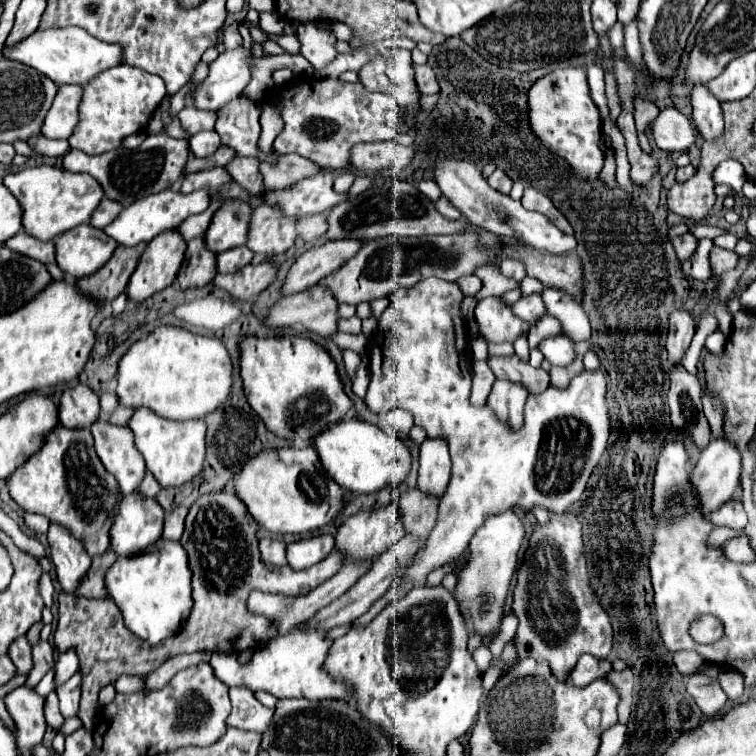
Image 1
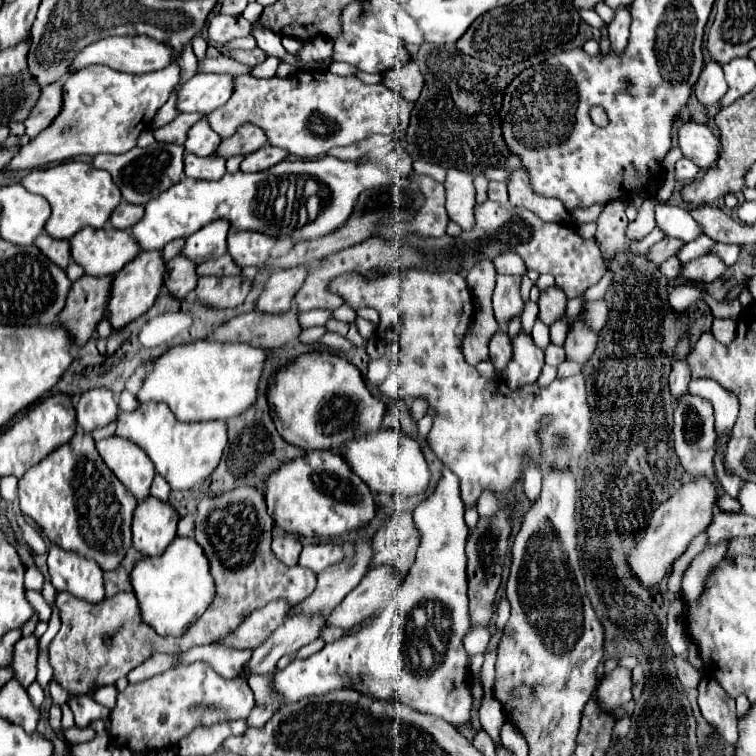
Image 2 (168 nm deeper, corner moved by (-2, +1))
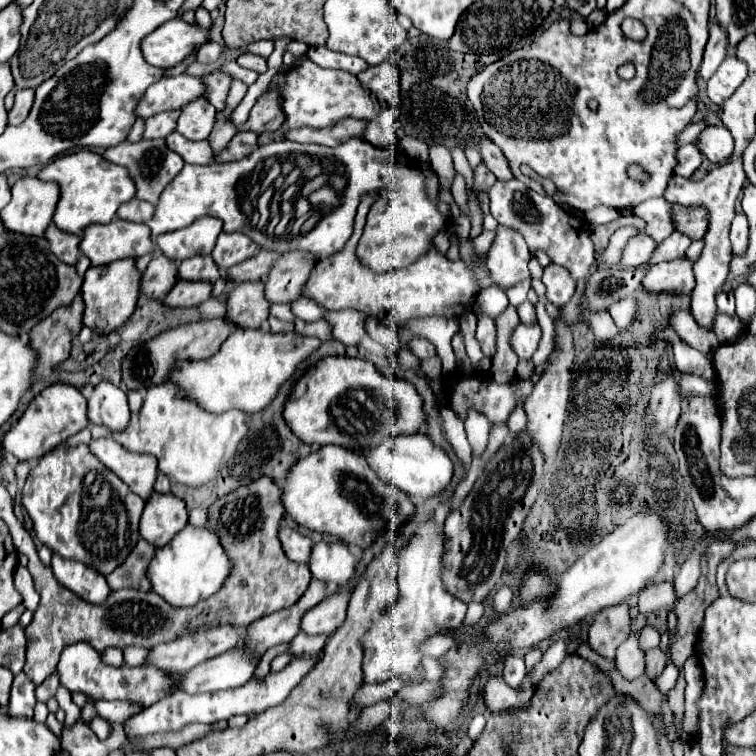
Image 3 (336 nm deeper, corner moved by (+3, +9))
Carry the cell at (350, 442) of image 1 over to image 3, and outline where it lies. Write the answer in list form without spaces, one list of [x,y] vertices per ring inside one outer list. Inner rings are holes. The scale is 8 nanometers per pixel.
[[[423,434],[387,438],[367,452],[367,462],[383,480],[399,486],[403,492],[417,498],[431,498],[443,492],[453,478],[453,462],[447,452],[441,446],[435,446]]]

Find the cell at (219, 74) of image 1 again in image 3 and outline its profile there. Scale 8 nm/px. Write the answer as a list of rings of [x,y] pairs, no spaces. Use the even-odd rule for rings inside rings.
[[[179,74],[173,78],[161,78],[151,88],[145,90],[139,106],[135,108],[137,118],[149,118],[165,110],[179,110],[191,100],[203,98],[205,84],[201,78],[193,78],[189,74]]]

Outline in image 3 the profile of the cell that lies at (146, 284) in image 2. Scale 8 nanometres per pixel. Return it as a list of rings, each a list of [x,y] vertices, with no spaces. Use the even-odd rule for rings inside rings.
[[[119,260],[107,266],[89,268],[81,286],[81,298],[85,302],[83,324],[97,334],[109,334],[123,326],[139,300],[139,278],[141,272],[135,268],[135,260]]]

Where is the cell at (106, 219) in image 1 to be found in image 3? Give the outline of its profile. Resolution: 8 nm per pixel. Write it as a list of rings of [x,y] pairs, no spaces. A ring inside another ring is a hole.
[[[135,198],[135,200],[127,202],[127,204],[123,204],[123,206],[117,210],[117,216],[119,216],[121,220],[129,220],[129,222],[147,222],[147,220],[151,220],[153,210],[155,210],[153,204]]]

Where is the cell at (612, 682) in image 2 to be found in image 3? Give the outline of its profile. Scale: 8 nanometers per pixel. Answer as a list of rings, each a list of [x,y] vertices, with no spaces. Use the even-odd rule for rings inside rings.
[[[639,632],[629,638],[617,650],[617,668],[625,678],[639,678],[645,674],[645,652],[639,648]]]

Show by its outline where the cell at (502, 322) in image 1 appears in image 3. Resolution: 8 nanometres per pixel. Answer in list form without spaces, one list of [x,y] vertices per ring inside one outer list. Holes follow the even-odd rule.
[[[499,226],[495,242],[487,252],[487,268],[495,284],[507,290],[509,286],[531,278],[527,268],[529,260],[531,254],[525,238],[507,226]]]

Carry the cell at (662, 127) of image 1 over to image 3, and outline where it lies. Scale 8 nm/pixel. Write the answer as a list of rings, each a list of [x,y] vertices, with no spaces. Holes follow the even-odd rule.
[[[707,126],[699,134],[699,150],[715,164],[727,162],[733,154],[733,138],[725,126]]]

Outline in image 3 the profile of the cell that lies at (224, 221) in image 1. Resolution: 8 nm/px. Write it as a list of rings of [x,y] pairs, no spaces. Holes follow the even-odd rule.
[[[199,218],[195,224],[183,230],[161,234],[159,238],[155,238],[155,244],[169,260],[181,262],[197,254],[211,254],[219,232],[221,232],[219,220]]]

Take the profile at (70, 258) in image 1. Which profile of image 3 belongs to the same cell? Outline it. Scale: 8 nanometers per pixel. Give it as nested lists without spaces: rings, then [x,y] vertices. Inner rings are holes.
[[[113,218],[109,224],[87,226],[79,248],[91,260],[91,266],[105,266],[115,260],[149,254],[155,244],[149,226]]]

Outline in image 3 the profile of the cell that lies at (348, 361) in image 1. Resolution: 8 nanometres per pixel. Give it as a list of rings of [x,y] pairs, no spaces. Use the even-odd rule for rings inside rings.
[[[235,330],[221,344],[219,352],[207,360],[183,362],[173,374],[171,382],[177,384],[189,398],[209,412],[225,412],[231,408],[255,414],[265,410],[277,396],[279,388],[293,378],[297,366],[321,346],[319,338],[301,336],[297,332],[263,332],[263,330]]]

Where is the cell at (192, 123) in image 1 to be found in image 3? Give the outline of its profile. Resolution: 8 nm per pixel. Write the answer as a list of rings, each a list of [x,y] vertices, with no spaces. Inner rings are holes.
[[[175,110],[175,112],[161,112],[161,114],[147,118],[143,138],[165,138],[167,134],[171,134],[175,130],[179,114],[181,112]]]

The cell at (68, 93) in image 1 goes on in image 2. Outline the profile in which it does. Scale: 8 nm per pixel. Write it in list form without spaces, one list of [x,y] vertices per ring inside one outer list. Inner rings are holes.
[[[64,80],[52,82],[42,88],[42,96],[40,96],[36,108],[30,112],[28,120],[24,122],[26,134],[30,138],[40,134],[40,130],[46,130],[48,122],[52,122],[52,118],[56,118],[56,114],[60,114],[60,106],[64,104],[62,92],[64,92]]]

